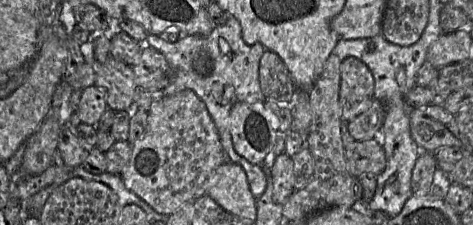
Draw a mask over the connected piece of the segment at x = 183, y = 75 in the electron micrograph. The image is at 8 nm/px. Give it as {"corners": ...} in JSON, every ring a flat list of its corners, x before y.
{"corners":[[230,16,223,25,216,25,207,36,187,35,171,43,160,36,148,34,144,47,151,47,162,53,173,69,171,83,163,89,165,95,174,95,183,90,192,90,205,103,218,130,227,161,240,165,249,182,250,190,259,199,267,186,267,178,261,165,254,165,239,155,232,143,229,130,229,116,234,104,239,102,265,102,259,81,260,60,265,52,261,43,248,45,242,38,239,21]]}

